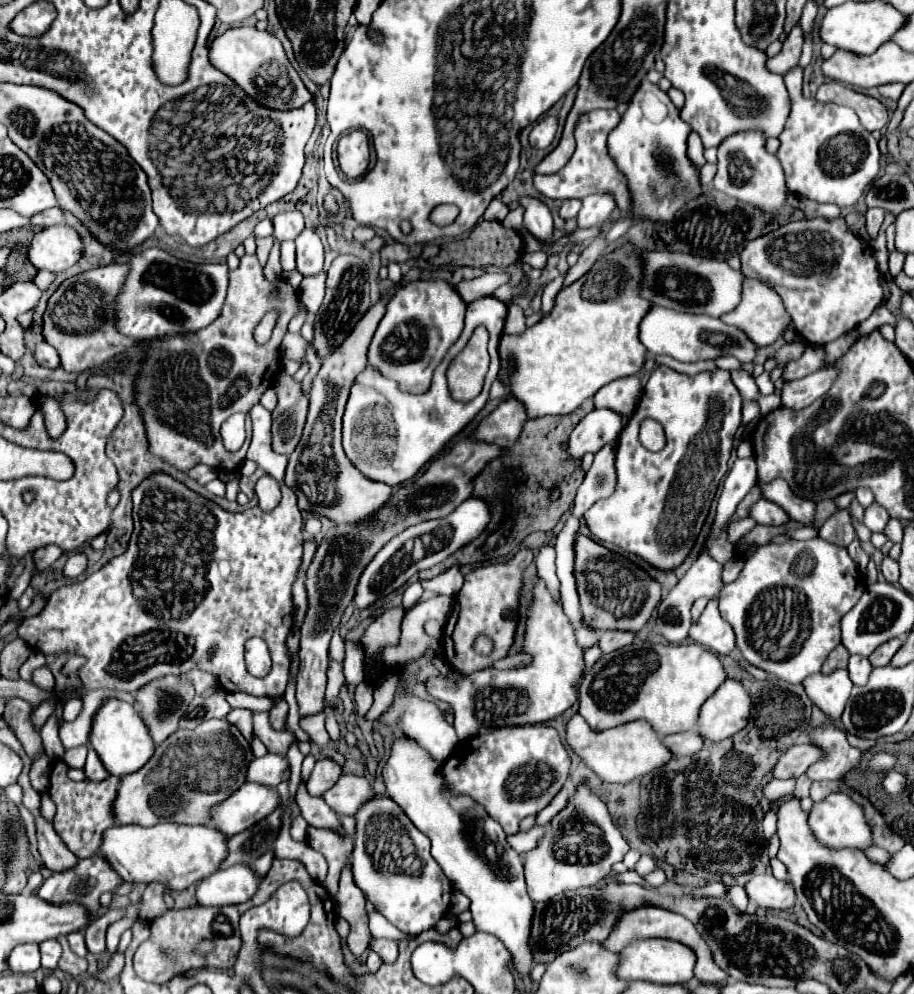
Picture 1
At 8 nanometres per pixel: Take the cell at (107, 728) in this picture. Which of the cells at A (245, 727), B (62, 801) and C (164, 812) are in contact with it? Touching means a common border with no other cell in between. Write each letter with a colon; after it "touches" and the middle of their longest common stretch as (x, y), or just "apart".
A: apart
B: touches (115, 775)
C: touches (142, 766)

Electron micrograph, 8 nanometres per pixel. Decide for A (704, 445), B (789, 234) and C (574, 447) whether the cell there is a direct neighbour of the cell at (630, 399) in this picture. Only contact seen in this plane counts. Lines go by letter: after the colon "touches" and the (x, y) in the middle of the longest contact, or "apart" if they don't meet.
A: touches (635, 405)
B: apart
C: touches (611, 410)

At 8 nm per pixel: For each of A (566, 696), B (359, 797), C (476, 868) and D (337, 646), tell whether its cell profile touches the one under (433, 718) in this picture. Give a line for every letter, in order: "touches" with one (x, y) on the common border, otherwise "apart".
A: touches (455, 731)
B: apart
C: touches (422, 748)
D: apart

